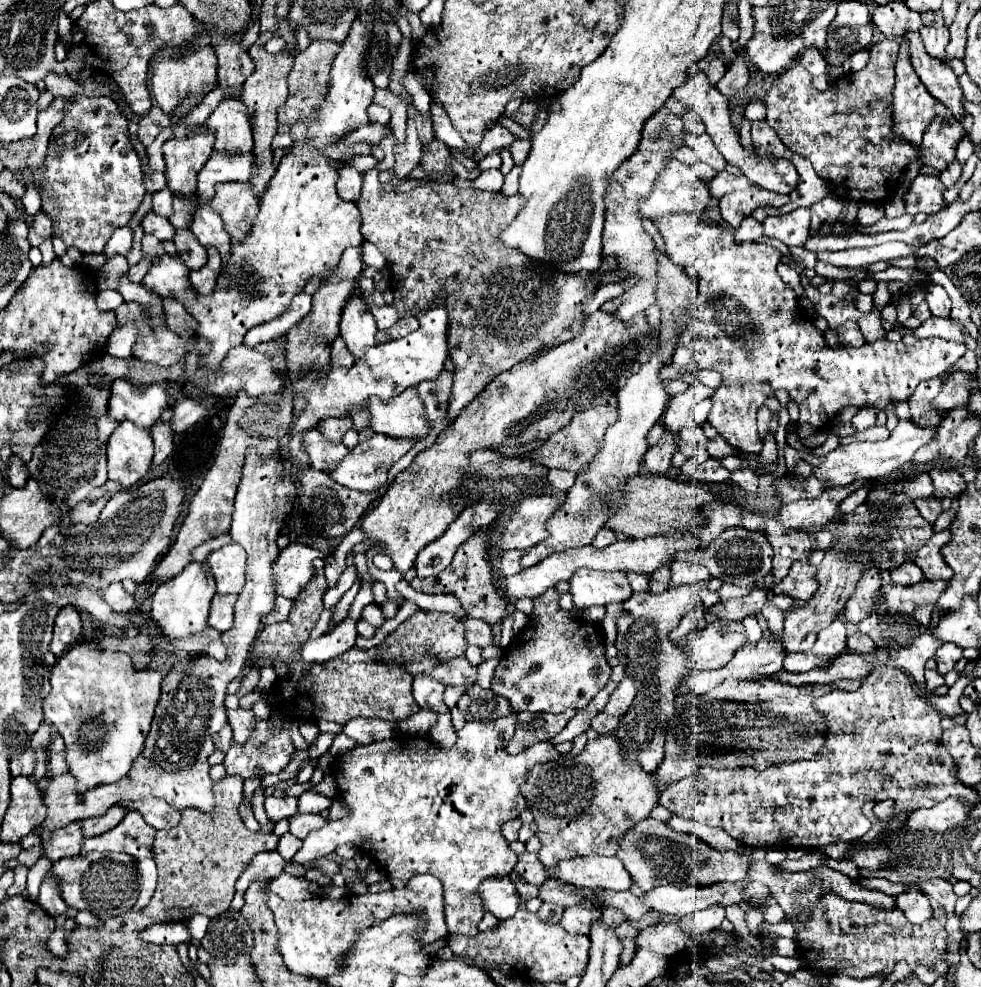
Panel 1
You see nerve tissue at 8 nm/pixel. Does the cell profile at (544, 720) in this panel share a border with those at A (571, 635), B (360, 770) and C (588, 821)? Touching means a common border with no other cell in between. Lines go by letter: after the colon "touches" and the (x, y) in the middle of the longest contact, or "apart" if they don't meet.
A: touches (547, 711)
B: touches (525, 749)
C: apart

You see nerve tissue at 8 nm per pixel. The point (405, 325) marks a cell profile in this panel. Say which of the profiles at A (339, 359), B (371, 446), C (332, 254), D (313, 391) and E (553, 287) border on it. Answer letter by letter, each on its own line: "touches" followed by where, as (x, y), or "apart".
A: apart
B: apart
C: apart
D: touches (403, 336)
E: touches (396, 322)

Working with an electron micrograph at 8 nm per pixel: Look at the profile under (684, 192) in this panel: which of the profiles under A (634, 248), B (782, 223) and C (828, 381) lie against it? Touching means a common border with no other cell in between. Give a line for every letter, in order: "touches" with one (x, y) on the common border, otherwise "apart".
A: touches (651, 187)
B: apart
C: touches (677, 213)

